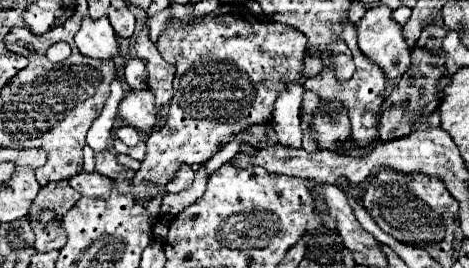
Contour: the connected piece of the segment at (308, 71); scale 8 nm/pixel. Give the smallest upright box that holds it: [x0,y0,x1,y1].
[302,49,322,77]

